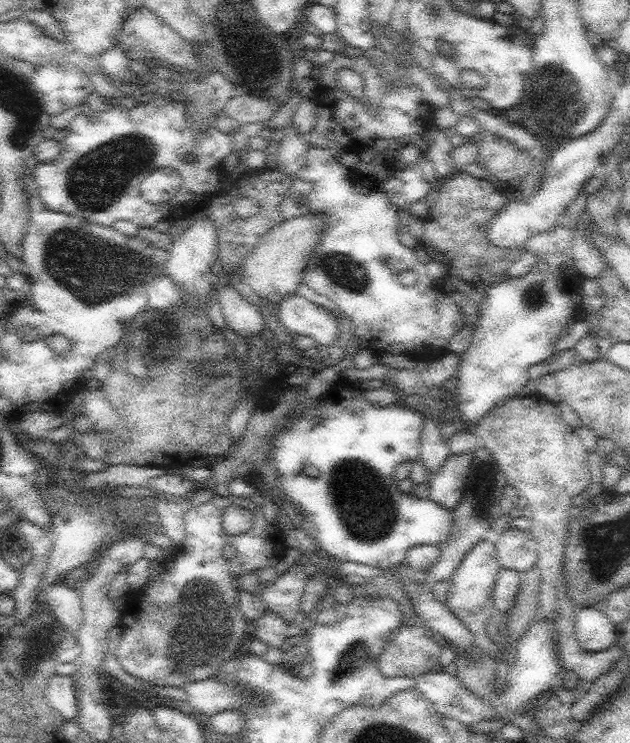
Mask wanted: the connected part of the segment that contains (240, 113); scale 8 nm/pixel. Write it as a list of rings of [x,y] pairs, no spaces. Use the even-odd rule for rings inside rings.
[[[235,94],[224,108],[228,116],[235,118],[240,126],[252,122],[265,122],[282,106],[276,99],[265,99],[246,94]]]

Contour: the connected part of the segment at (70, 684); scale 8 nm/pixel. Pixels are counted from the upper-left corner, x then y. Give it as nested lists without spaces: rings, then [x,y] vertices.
[[[55,675],[50,678],[47,688],[50,706],[67,721],[76,719],[79,714],[76,679],[75,676]]]

